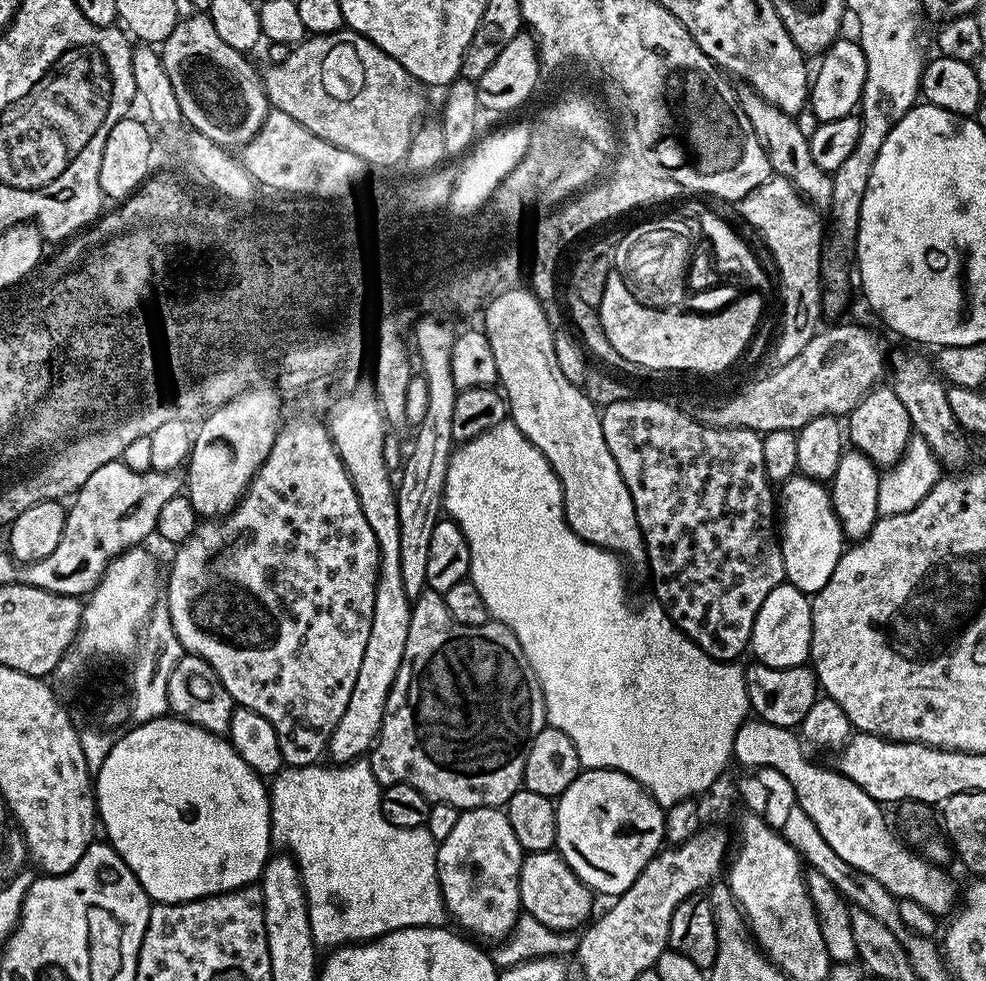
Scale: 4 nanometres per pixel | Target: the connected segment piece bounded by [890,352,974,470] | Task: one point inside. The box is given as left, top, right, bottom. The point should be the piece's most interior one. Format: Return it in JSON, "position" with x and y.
{"position":[926,401]}

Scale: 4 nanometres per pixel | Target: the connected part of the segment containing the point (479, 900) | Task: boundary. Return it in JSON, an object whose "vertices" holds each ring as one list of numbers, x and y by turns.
{"vertices":[[469,808,461,811,450,838,439,841,436,849,436,871,440,873,440,892,444,896,447,915,461,924,465,933,481,941,503,942,508,939,516,920,522,914,520,906,520,871,525,850,514,838,507,811,500,808]]}

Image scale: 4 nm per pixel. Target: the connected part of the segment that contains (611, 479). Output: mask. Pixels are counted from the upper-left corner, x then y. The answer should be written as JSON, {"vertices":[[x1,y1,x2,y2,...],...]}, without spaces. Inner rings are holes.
{"vertices":[[508,286,497,291,482,312,482,331,490,338,490,350,494,350,498,384,507,399,511,423,519,432,526,434,528,441,548,459,555,470,560,488,564,491,564,517,570,530,574,530,574,534,586,542,596,544,607,552,615,552,629,565,647,565,648,551,644,549,644,535,638,526,638,514,634,510,630,490,626,490,626,482,618,470,618,462,614,462,614,454,610,454,606,446,600,425,601,413,587,397,583,387,570,382,562,374,555,354,554,327,544,313,545,305,527,287,514,287]]}

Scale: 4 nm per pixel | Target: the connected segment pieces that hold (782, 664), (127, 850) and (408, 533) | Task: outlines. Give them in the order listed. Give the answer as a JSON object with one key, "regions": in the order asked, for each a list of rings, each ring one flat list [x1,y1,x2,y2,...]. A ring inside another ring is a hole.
{"regions":[[[787,582,770,592,762,602,754,620,754,630,749,640,749,649,759,663,771,668,796,668,805,665,810,658,810,638,813,634,813,614,811,599,807,593]],[[169,714,159,716,145,724,129,727,129,732,121,740,113,743,110,754,106,754,106,762,94,774,94,799,98,809,98,820,102,832,106,835,107,843,123,858,126,866,138,878,142,890,146,890,149,900,156,904,181,904,187,900,201,900,204,896,217,896,223,892,233,892,239,888,247,888,259,881,260,875,273,847,272,838,272,802,265,781,246,762,242,762,242,754,234,750,234,746,223,735,208,732,190,721,182,720,179,716]],[[420,324,414,328,416,346,421,356,422,375,427,380,429,396,426,414,417,425,416,438,398,480,399,538,401,539,401,571,406,596,413,602,427,589,427,551,430,550,431,531,442,514,446,470,454,451,453,412,458,390,450,373,450,354,455,340,455,327,448,324]]]}

